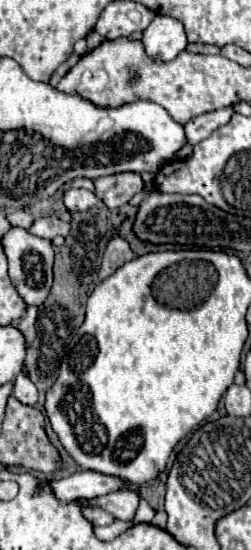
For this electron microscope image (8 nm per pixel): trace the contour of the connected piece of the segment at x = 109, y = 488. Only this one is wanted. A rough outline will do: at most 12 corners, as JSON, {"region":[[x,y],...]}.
{"region":[[97,471],[51,481],[59,501],[101,497],[127,481]]}

